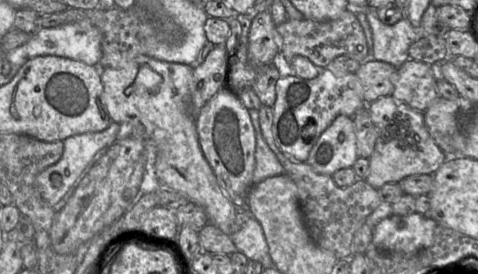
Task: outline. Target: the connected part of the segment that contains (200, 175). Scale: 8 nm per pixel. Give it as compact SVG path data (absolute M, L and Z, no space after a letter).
M138 55L122 68L101 68L100 74L103 104L111 121L130 124L134 128L131 136L141 136L156 145L155 170L160 187L178 192L200 206L208 217L208 224L223 233L230 236L237 232L240 227L235 224L234 204L219 186L202 153L195 117L190 114L192 67Z

